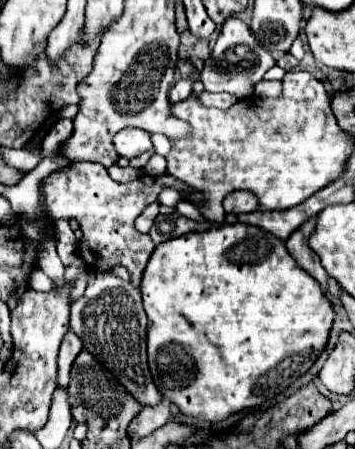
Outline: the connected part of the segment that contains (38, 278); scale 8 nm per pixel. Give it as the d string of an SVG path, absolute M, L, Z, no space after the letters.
M37 269L37 273L33 271L29 277L29 287L35 291L51 291L51 279L41 269Z

